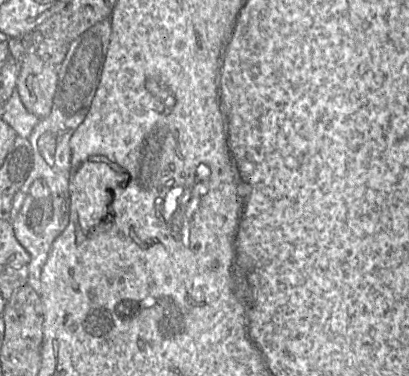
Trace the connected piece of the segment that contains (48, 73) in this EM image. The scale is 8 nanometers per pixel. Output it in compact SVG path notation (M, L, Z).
M27 52L19 64L16 91L23 105L39 119L47 117L57 88L56 68L44 63L34 52Z

